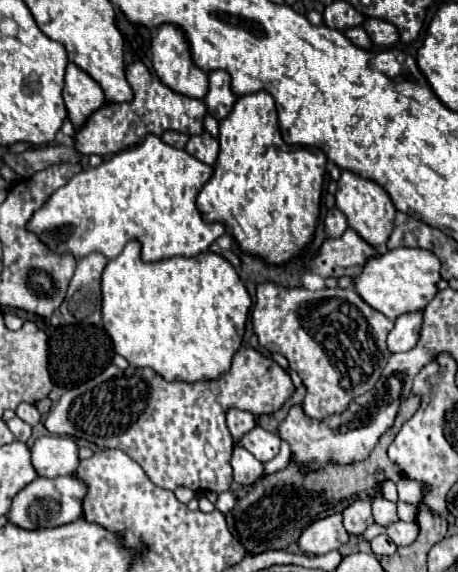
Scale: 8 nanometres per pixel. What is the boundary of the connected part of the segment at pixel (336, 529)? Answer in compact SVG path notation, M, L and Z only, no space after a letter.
M335 513L331 517L311 523L299 537L299 547L311 555L325 555L339 549L349 541L349 533L343 527L343 515Z

